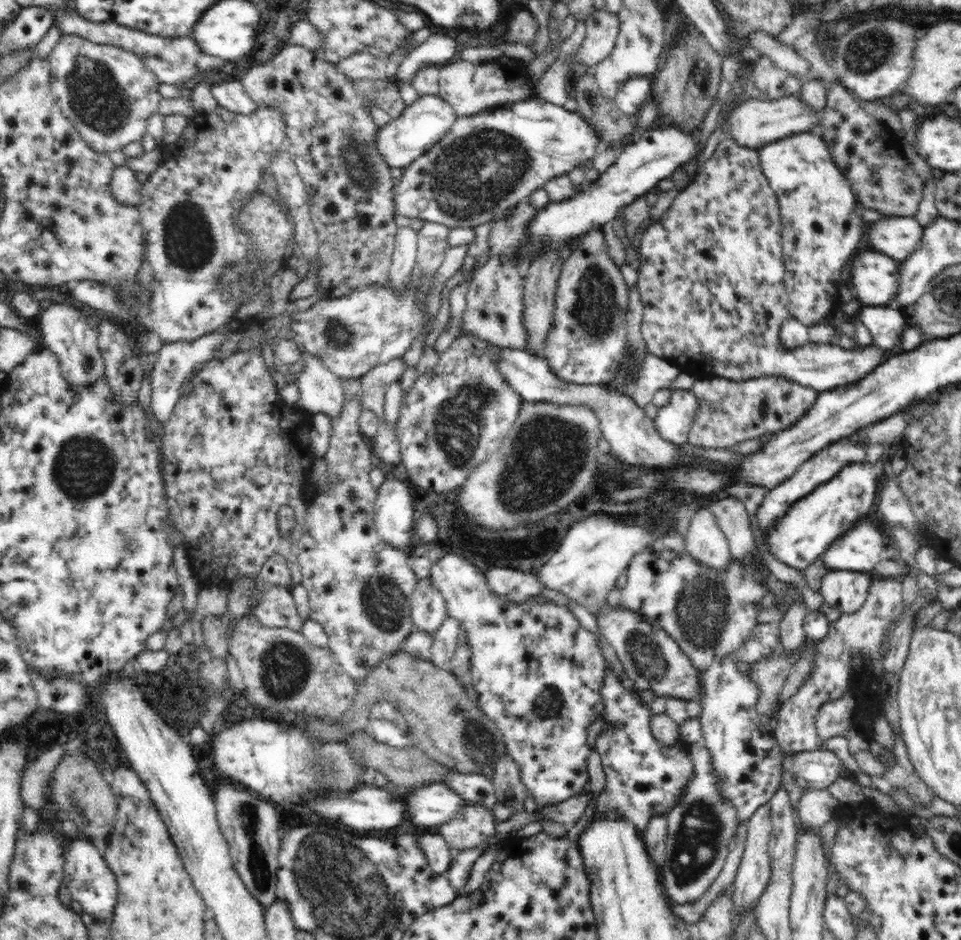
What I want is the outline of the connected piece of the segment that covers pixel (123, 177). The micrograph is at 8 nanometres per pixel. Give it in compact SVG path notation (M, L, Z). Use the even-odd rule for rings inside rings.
M116 164L110 180L110 193L126 205L138 206L142 202L142 184L135 177L135 171L126 164Z

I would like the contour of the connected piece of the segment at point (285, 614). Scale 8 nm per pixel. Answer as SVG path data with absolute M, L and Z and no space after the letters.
M260 586L258 602L251 608L251 612L262 626L302 630L303 621L298 615L291 591L283 586Z

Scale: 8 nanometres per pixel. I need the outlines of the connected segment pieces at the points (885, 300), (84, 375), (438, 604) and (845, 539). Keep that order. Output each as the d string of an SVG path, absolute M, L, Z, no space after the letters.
M865 251L852 258L845 277L864 305L890 306L897 295L899 275L899 261L878 251Z
M46 302L38 315L40 344L56 355L61 373L69 386L92 386L105 376L104 359L98 347L98 331L90 326L84 316L80 316L80 312L68 304Z
M431 577L419 579L411 597L411 619L415 630L434 635L447 616L446 602Z
M860 522L852 530L832 542L822 555L826 570L852 570L869 574L882 558L884 548L888 545L881 530L876 530L870 522Z

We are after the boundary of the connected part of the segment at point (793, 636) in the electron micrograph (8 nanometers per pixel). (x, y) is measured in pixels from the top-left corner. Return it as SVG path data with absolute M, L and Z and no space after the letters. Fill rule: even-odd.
M803 599L795 601L786 613L783 613L779 629L780 636L778 642L783 646L783 650L787 654L796 652L806 640L806 633L804 632L804 619L808 614L809 609L804 604Z

